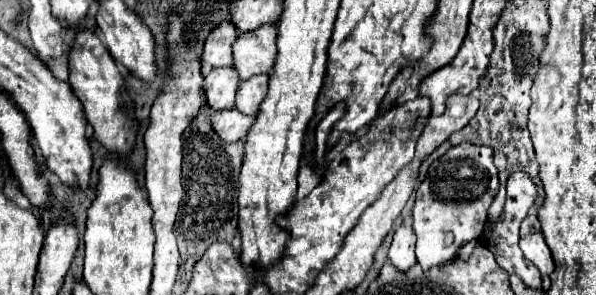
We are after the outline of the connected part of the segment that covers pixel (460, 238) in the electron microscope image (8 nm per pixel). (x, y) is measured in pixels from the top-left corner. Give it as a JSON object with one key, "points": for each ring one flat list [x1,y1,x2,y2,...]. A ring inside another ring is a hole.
{"points":[[460,143,432,163,426,179,418,185,414,193,414,229,400,225,394,233,388,251,388,259,392,265,400,267,400,271,406,271,418,259,424,271,428,271,434,265,444,265,452,261,462,245,480,237,484,221,488,217,488,207,498,193,498,169,494,167,492,157,492,147]]}

